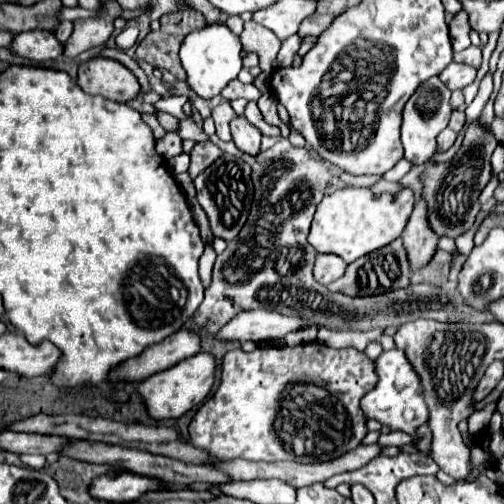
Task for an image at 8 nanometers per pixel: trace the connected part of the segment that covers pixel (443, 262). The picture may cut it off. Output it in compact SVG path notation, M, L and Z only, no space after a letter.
M437 249L427 265L411 273L411 283L429 283L437 287L443 285L449 277L449 263L451 263L451 253Z

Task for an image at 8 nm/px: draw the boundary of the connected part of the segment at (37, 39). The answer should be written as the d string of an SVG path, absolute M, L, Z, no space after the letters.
M33 29L33 31L17 33L13 43L11 43L11 49L21 57L27 57L35 63L41 63L41 61L57 59L59 55L63 55L65 45L55 37L53 31Z

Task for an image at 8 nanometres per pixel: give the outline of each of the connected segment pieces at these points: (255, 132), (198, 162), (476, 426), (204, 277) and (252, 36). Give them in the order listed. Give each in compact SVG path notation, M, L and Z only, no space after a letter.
M237 117L231 121L231 135L235 145L247 153L247 155L257 155L259 153L259 145L261 145L261 131L251 125L247 119Z
M203 141L203 143L197 143L191 151L191 167L189 167L189 177L195 179L201 171L205 171L207 165L211 165L213 161L217 161L219 157L223 155L223 151L211 143L211 141Z
M496 402L487 404L484 408L479 411L475 411L468 418L468 431L472 436L478 436L482 434L489 426L492 414L496 410Z
M207 243L207 245L205 245L205 251L203 251L201 259L199 259L199 275L201 275L201 281L203 281L205 287L211 283L213 263L215 263L215 251L213 251L213 245Z
M249 21L241 33L241 45L247 53L259 55L259 67L265 73L271 73L277 67L277 53L281 49L281 41L267 27Z

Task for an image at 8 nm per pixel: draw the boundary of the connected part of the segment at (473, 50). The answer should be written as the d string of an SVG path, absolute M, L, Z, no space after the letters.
M471 45L471 47L467 47L467 49L463 49L463 51L459 51L459 53L455 53L453 55L453 61L457 61L457 63L467 63L467 65L473 65L473 67L479 67L481 65L481 47L475 47L475 45Z

